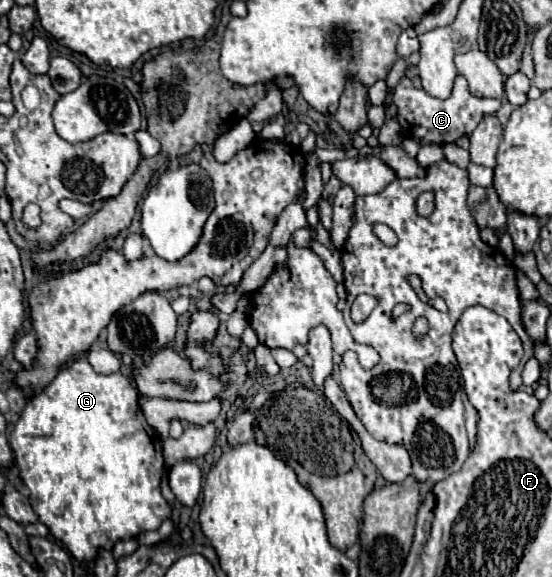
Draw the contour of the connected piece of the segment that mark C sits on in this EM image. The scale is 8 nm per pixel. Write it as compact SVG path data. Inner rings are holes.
M404 76L398 82L398 86L394 88L392 102L398 108L396 120L402 126L402 136L404 138L410 136L410 138L418 140L420 144L438 144L438 146L456 142L462 136L470 136L484 116L494 114L500 108L500 100L496 100L496 98L474 98L468 90L468 82L466 82L464 76L456 78L452 96L448 100L438 100L438 98L432 98L430 94L426 94L424 90L416 90L412 86L412 82ZM406 122L410 126L420 126L420 128L408 128Z

